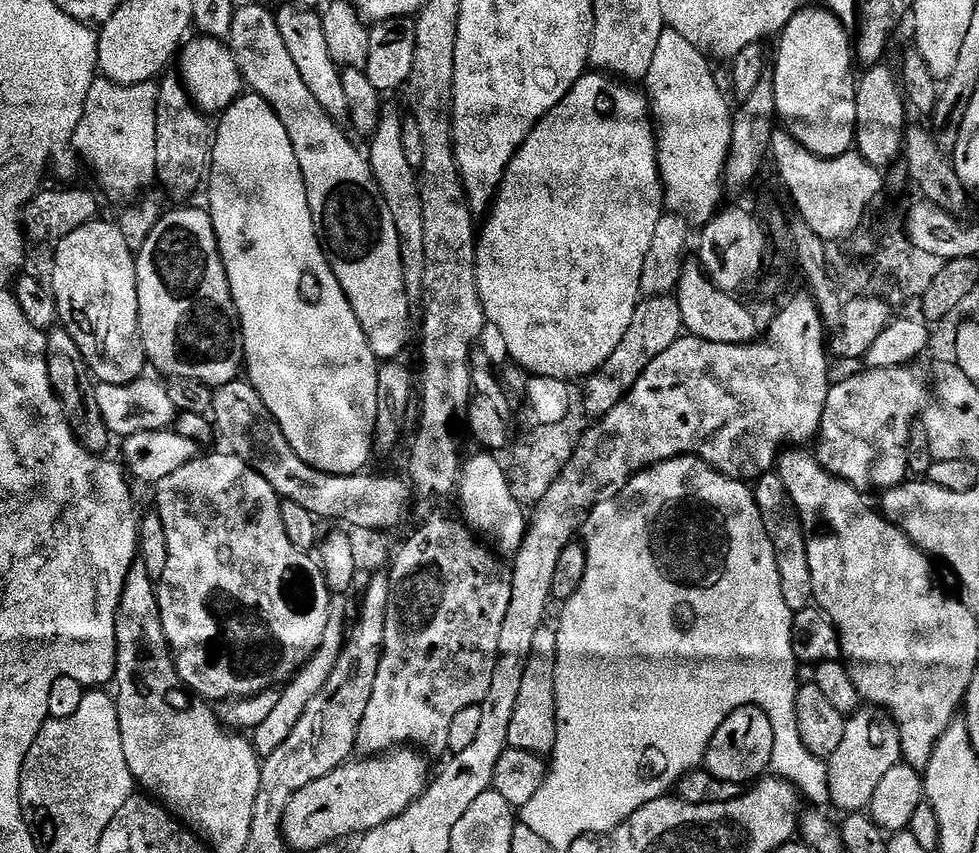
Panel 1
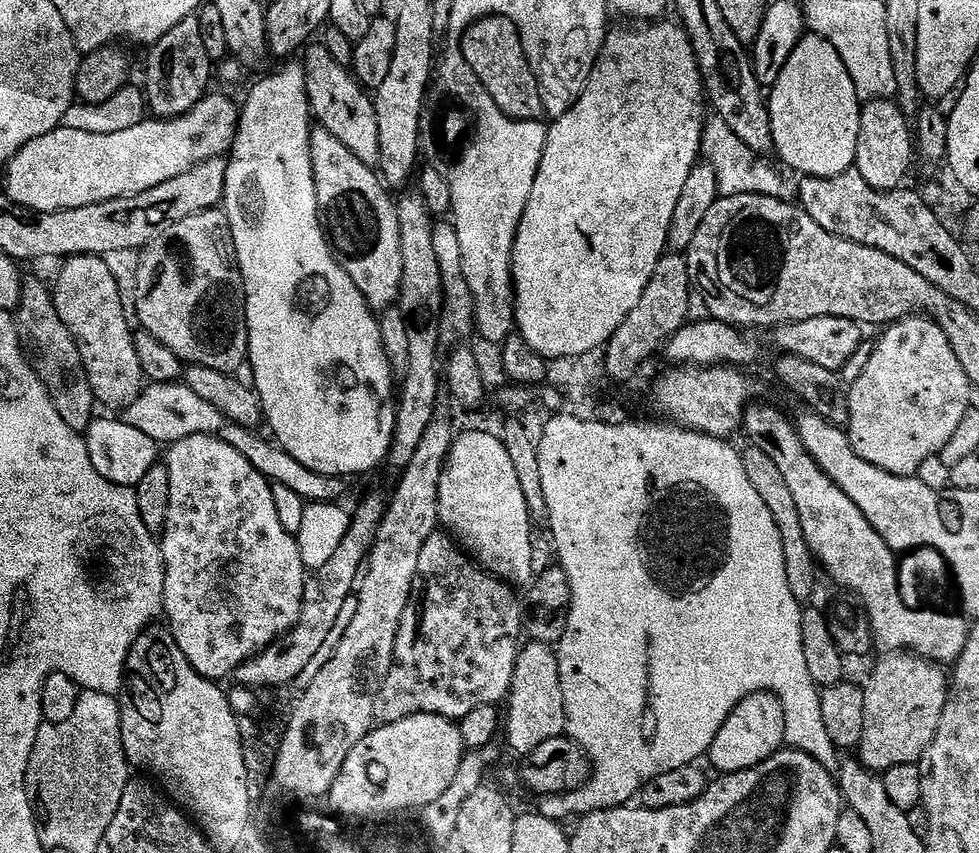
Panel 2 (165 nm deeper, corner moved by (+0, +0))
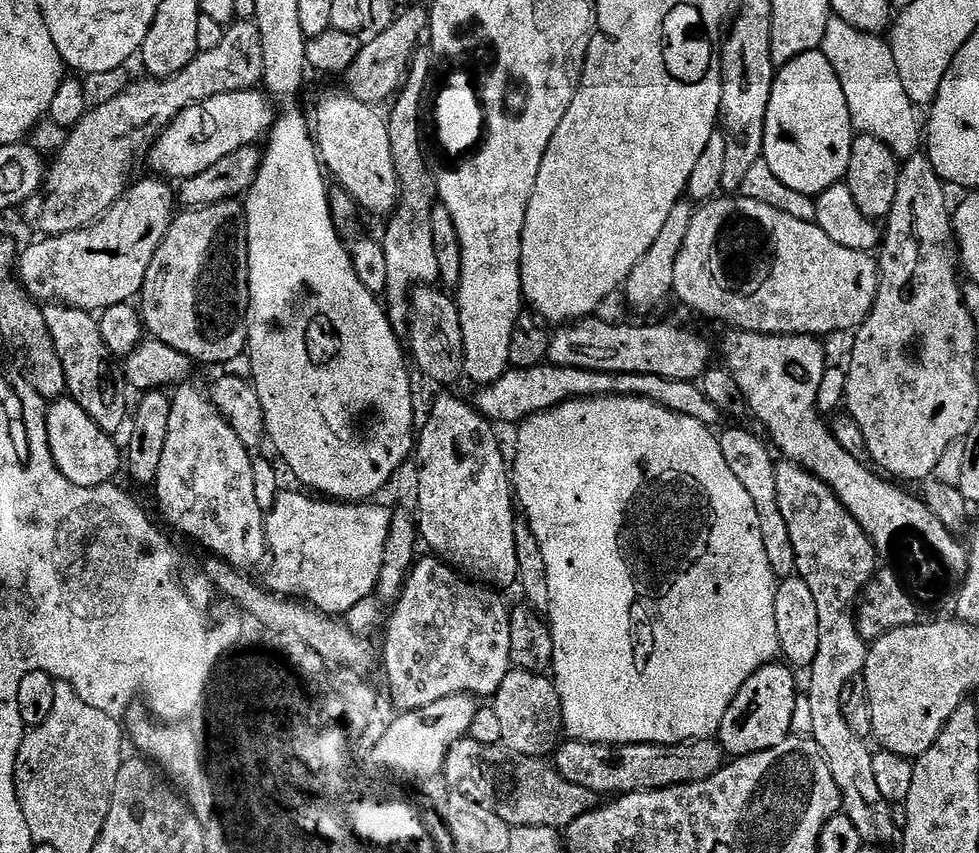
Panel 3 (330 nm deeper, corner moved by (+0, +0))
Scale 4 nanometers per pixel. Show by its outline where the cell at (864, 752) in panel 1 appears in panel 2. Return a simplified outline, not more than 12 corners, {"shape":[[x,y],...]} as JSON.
{"shape":[[908,650],[863,685],[860,763],[914,764],[938,730],[949,673]]}

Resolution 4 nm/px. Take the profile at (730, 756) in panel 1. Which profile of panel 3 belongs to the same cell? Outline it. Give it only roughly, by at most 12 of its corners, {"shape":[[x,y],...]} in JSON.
{"shape":[[763,664],[738,690],[718,738],[731,757],[793,735],[796,676]]}

